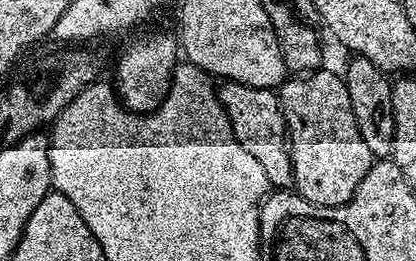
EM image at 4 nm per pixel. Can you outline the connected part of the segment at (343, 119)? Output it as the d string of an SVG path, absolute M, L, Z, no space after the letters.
M324 71L285 79L278 88L278 97L288 127L296 195L315 208L337 208L350 202L358 182L371 170L374 157L362 142L362 134L358 134L343 75Z

